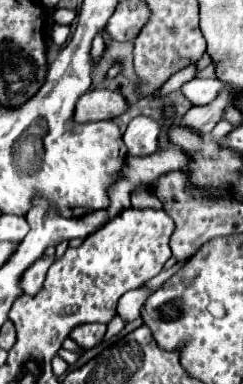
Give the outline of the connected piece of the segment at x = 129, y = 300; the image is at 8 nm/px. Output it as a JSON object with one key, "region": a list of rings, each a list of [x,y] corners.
{"region":[[[131,290],[131,292],[121,296],[119,306],[117,306],[117,314],[125,320],[125,324],[139,318],[139,310],[141,310],[141,306],[149,294],[151,292],[147,292],[147,290]]]}

